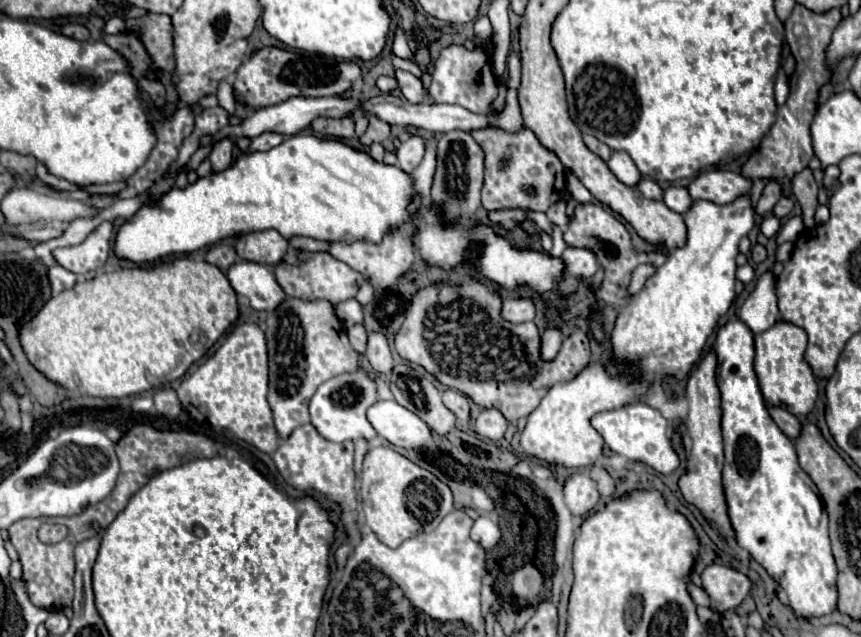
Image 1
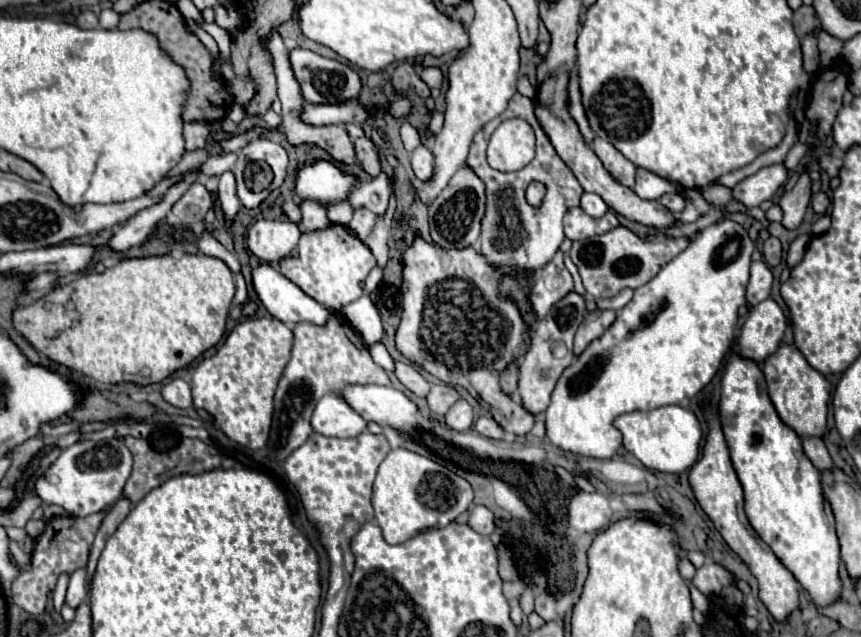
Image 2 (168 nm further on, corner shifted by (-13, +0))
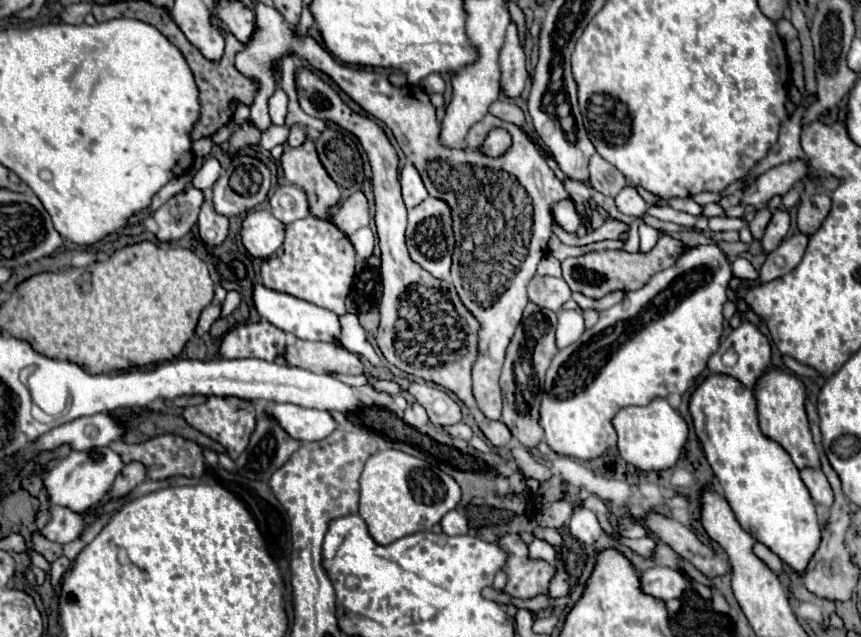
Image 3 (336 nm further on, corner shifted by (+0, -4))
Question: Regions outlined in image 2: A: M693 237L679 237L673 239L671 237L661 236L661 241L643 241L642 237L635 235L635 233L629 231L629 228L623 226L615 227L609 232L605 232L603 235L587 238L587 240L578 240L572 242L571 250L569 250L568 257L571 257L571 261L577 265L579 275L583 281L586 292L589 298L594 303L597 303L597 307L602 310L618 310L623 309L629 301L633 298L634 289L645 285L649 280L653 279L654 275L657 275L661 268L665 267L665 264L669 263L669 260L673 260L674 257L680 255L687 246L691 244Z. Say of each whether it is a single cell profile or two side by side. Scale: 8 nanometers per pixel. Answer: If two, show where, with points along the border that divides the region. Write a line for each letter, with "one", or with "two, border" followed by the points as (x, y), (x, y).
A: two, border (633, 290), (630, 287), (625, 287), (612, 297), (594, 297), (592, 299)

